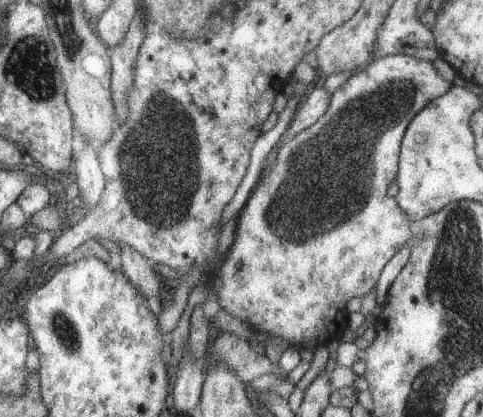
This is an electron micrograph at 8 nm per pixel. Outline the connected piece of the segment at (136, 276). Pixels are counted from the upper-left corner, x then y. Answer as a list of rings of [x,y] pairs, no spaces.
[[[120,243],[121,271],[130,279],[130,282],[147,298],[149,305],[160,312],[163,308],[160,300],[160,281],[156,276],[151,263],[141,252],[134,250],[129,244]]]

